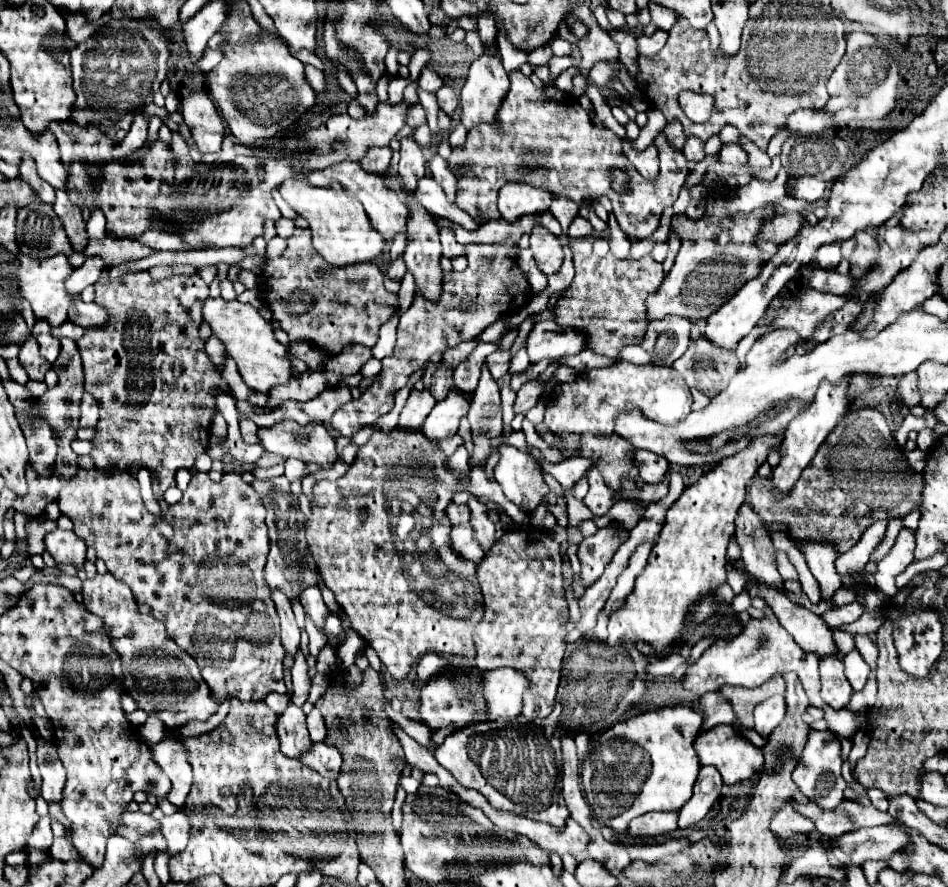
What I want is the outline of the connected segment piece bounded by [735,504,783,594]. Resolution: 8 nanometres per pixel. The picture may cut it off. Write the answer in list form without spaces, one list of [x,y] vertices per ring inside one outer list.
[[[743,504],[735,518],[735,540],[741,548],[741,562],[745,570],[757,582],[773,586],[773,590],[781,590],[783,594],[783,578],[775,566],[775,546],[765,524],[749,504]]]

